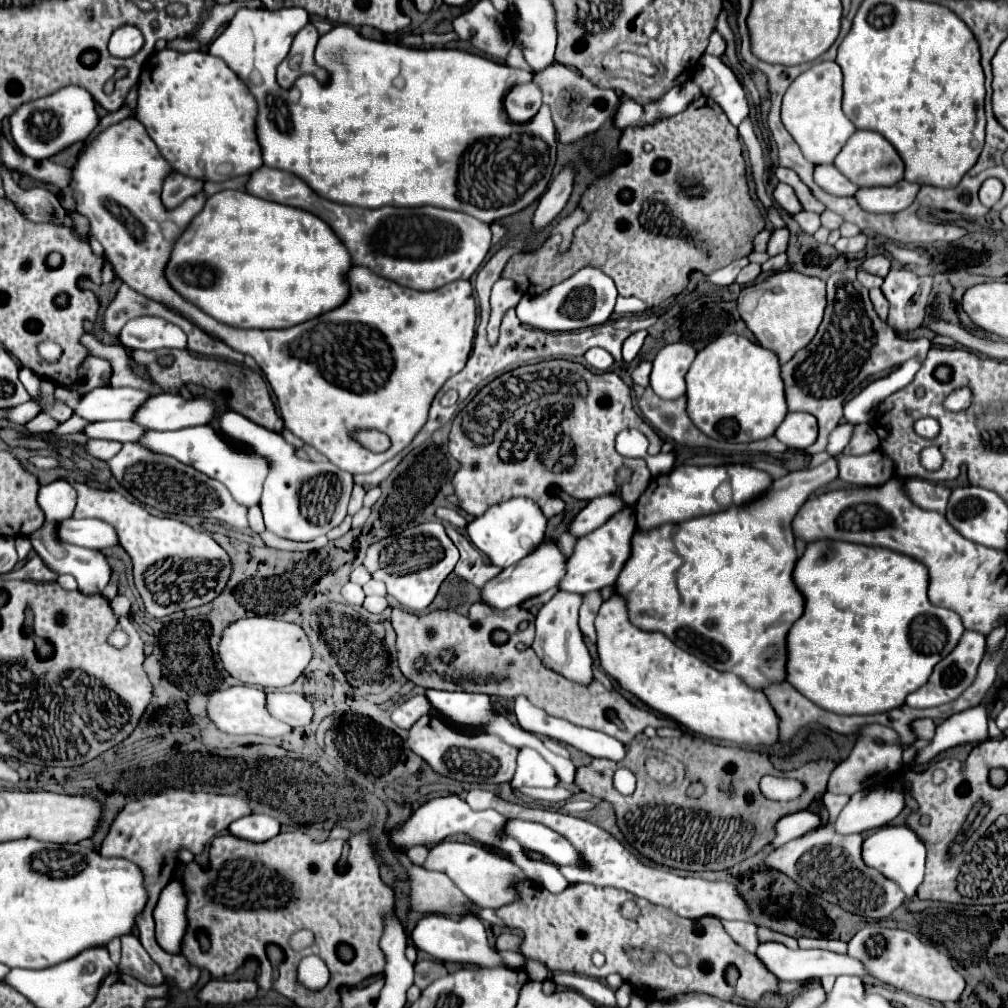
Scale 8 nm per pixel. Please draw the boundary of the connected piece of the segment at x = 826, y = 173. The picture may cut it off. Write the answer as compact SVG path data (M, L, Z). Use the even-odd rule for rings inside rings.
M833 164L815 166L813 178L821 190L833 196L853 196L859 190L859 186L847 182L847 178L843 178L843 174L839 174L839 170L835 170Z

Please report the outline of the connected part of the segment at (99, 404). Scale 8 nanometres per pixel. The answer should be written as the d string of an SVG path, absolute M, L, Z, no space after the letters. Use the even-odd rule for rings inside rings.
M95 388L81 396L73 414L81 416L87 422L97 420L129 420L137 406L147 400L147 392L131 390L131 388Z

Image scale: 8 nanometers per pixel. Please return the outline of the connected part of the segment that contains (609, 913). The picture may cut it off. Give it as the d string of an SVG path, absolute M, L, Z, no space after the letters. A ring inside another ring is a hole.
M519 880L515 884L519 894L511 904L501 906L495 914L505 922L507 928L523 930L521 954L529 960L537 960L547 966L549 972L577 972L591 978L605 978L615 972L625 982L631 982L633 966L633 988L639 996L649 1000L659 1000L665 992L665 1000L675 998L687 990L707 992L721 1000L731 1000L733 994L739 994L745 1000L759 1000L763 992L777 992L777 980L773 974L767 974L767 968L747 954L741 946L735 946L721 922L713 916L695 920L673 916L671 910L655 906L643 898L635 898L631 892L615 888L597 888L591 884L571 884L559 894L551 894L531 880ZM631 948L641 948L651 952L651 962L637 966L627 954ZM593 952L605 956L605 964L597 968L591 962ZM685 952L689 956L687 966L677 966L673 954ZM703 964L709 964L709 970L701 970ZM727 966L739 970L739 980L735 986L729 986L725 980Z

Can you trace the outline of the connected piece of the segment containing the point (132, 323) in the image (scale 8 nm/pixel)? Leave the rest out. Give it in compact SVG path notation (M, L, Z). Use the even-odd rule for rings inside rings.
M135 318L129 320L119 340L131 350L159 350L159 348L187 348L185 332L161 318Z

